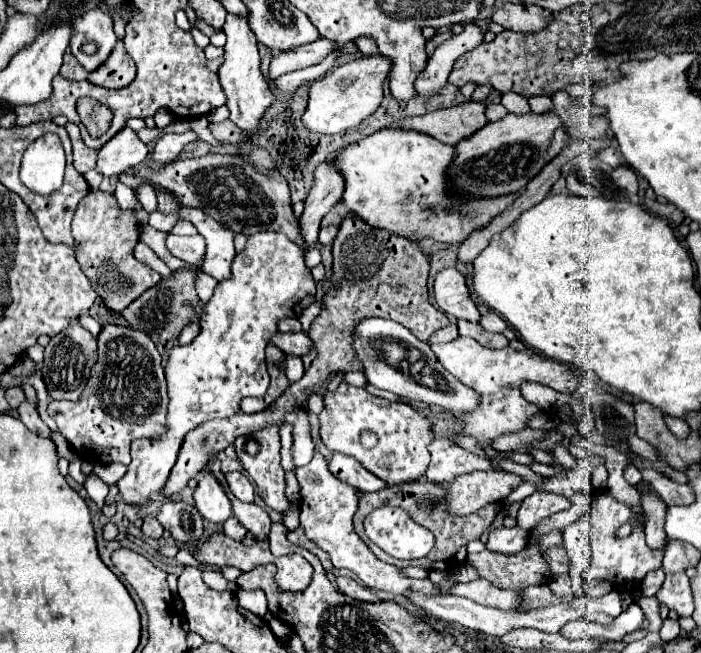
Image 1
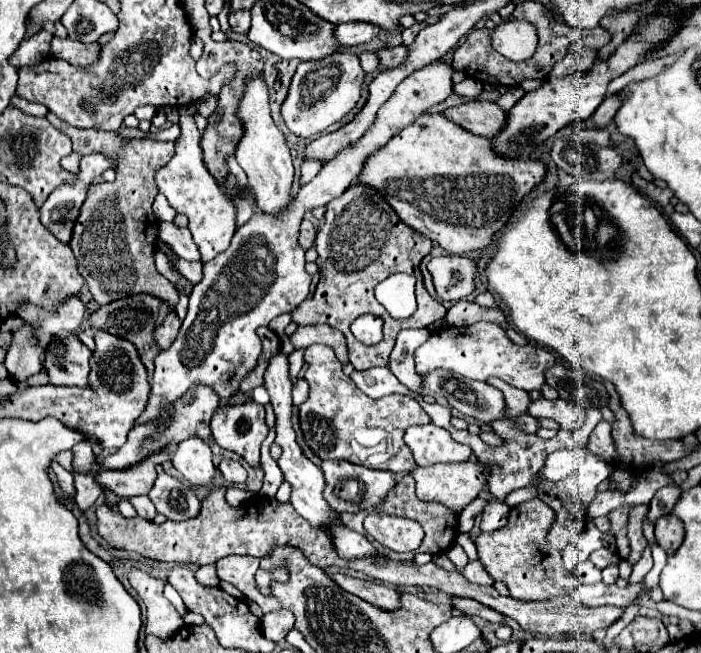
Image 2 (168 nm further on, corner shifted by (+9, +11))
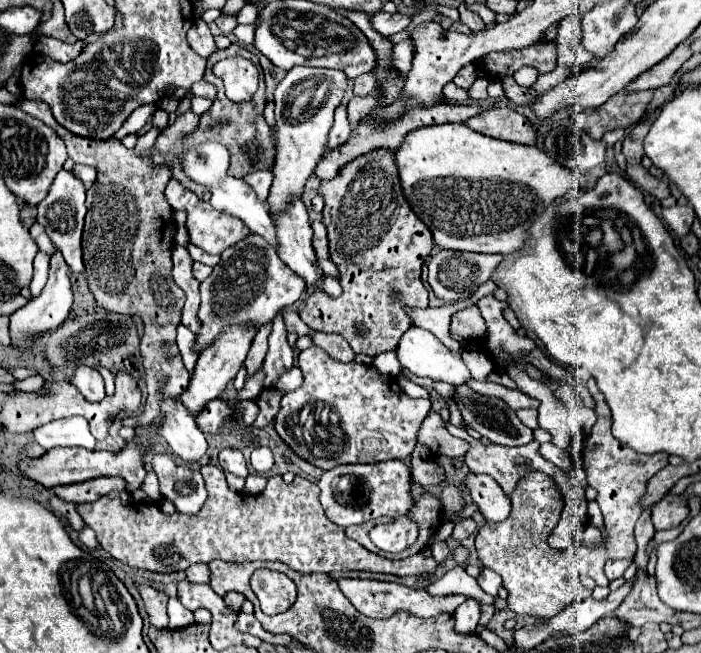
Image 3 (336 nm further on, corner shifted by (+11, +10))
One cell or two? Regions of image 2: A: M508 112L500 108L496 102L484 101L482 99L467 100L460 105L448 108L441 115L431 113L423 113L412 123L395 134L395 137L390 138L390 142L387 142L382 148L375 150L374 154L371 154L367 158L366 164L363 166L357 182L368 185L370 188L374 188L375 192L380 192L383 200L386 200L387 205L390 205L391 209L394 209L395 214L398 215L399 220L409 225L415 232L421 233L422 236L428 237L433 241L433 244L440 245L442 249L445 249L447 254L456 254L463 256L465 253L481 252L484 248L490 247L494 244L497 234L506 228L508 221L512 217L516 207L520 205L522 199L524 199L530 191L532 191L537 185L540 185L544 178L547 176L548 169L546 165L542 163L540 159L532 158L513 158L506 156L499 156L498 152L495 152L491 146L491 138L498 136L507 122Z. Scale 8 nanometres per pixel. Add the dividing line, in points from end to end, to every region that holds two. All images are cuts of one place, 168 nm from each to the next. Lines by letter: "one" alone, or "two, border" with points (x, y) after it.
A: two, border (443, 113), (447, 118), (474, 134), (490, 139)

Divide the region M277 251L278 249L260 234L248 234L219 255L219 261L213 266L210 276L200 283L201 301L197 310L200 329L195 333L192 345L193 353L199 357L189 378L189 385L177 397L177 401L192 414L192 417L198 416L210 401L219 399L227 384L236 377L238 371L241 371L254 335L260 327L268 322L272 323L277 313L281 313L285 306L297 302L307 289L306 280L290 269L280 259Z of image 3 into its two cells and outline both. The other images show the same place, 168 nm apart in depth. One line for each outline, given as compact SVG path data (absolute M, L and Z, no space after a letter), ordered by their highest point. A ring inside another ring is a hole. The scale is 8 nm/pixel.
M251 233L219 255L210 276L199 286L201 301L197 318L200 329L193 339L193 353L199 355L211 349L229 328L257 333L261 326L272 323L285 306L294 304L302 296L307 289L306 280L290 269L277 251L263 236Z
M229 328L219 337L211 349L199 354L189 378L189 385L177 397L177 401L189 414L192 414L192 417L198 416L210 401L219 399L227 384L236 377L238 371L241 371L254 335L255 332L250 332L249 329Z

